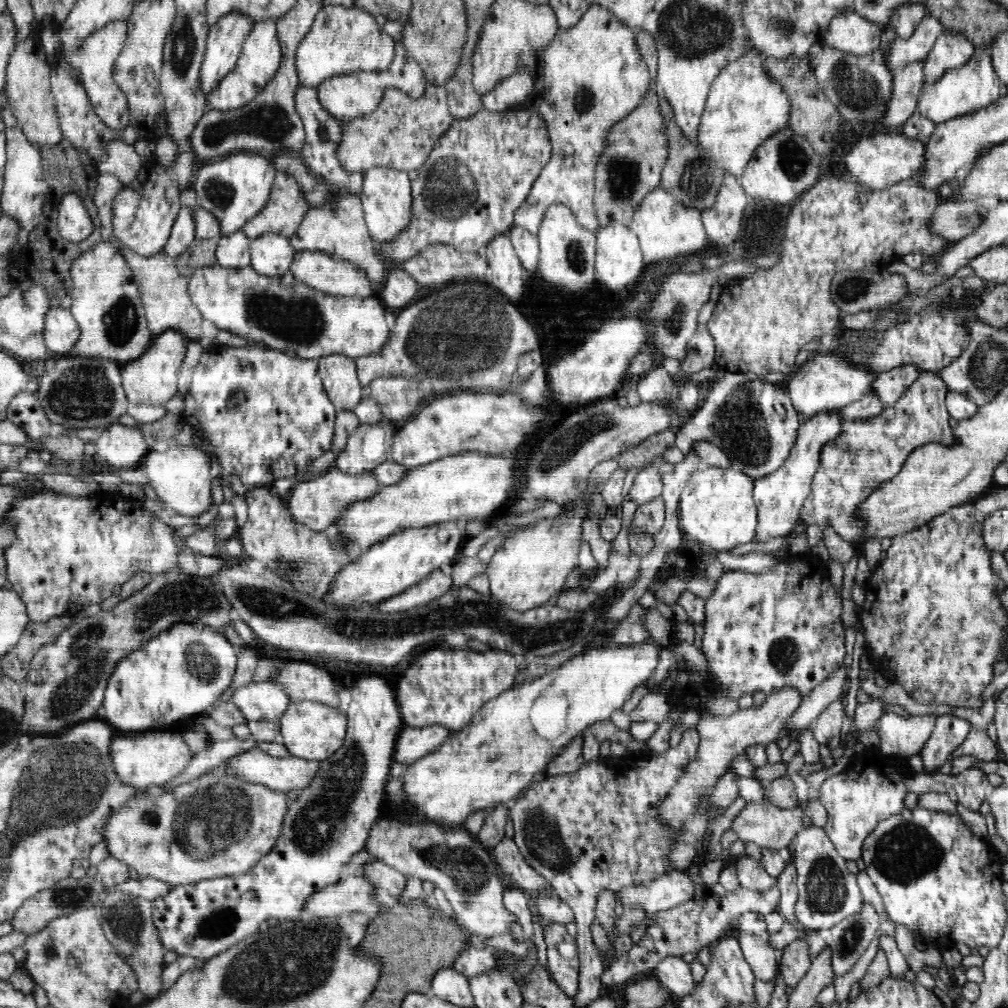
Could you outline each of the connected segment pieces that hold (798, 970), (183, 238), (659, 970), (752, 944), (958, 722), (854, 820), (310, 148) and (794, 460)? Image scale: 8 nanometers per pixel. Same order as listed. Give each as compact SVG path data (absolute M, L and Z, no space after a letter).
M796 939L782 952L779 968L783 972L784 982L795 987L804 978L811 965L811 956L805 939Z
M186 204L181 206L182 210L174 222L174 227L171 229L170 237L164 248L164 252L173 259L184 253L196 237L196 219L194 219L193 210Z
M666 956L653 973L675 996L681 997L692 990L694 979L691 966L681 956Z
M741 933L737 936L746 962L751 966L758 980L772 980L776 976L778 952L770 946L766 936L750 936Z
M946 714L937 718L934 731L920 749L925 770L936 770L951 759L952 751L959 747L971 730L969 722Z
M864 747L861 753L855 753L852 760L845 766L842 772L837 772L818 789L819 801L824 805L828 813L828 820L824 830L828 838L835 845L837 853L845 860L856 860L860 856L860 849L866 837L876 828L877 824L894 816L905 809L904 799L909 793L904 785L905 776L911 771L905 768L905 757L884 754L881 749Z
M300 85L294 92L294 106L305 128L305 140L303 150L300 152L304 165L308 167L312 175L321 178L327 185L332 187L350 188L350 193L361 197L363 190L364 172L347 172L341 166L340 160L336 157L336 146L342 138L341 121L333 117L318 101L316 87Z
M834 408L834 410L824 410L824 412L818 412L818 414L806 417L806 421L798 427L796 442L786 462L778 470L771 472L769 475L753 479L753 499L757 508L756 540L766 542L766 540L770 540L770 538L793 535L794 526L796 526L796 522L798 522L804 501L810 494L812 479L819 467L822 448L824 448L824 444L829 440L834 439L840 434L842 422L844 422L844 420L839 418L838 408Z

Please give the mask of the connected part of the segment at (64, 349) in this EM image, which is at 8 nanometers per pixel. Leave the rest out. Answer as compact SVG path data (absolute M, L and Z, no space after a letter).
M51 306L44 321L44 342L56 354L69 354L78 342L80 329L71 310Z

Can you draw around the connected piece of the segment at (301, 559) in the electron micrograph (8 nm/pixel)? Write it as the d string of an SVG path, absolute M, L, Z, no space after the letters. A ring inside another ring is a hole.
M269 485L252 487L250 492L245 494L245 500L248 518L240 527L240 540L247 554L245 558L273 573L278 570L278 560L293 564L297 569L293 573L282 573L284 580L309 595L324 599L330 592L330 584L334 582L338 572L354 561L352 555L342 551L340 535L313 531L298 523L290 515L285 499L272 493Z

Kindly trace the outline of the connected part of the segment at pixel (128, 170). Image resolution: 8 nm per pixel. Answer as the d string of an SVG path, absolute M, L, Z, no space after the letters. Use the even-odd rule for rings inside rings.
M115 141L110 142L104 151L106 158L96 161L99 175L111 174L124 185L133 184L144 166L144 160L140 158L134 146Z

